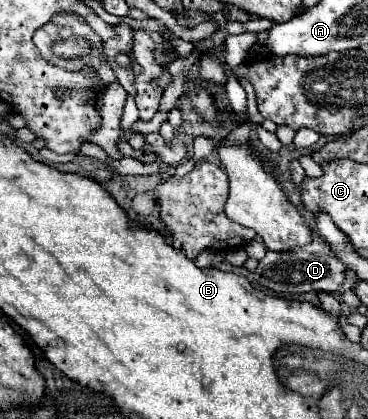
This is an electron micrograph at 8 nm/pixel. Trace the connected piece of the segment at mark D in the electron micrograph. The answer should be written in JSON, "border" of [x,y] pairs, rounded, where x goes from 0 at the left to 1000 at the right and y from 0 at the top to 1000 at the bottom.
{"border":[[[867,561],[845,566],[840,585],[818,585],[785,599],[726,599],[720,618],[704,623],[698,647],[688,652],[693,671],[747,699],[834,699],[834,695],[921,695],[943,652],[943,632],[894,599],[894,585]]]}

